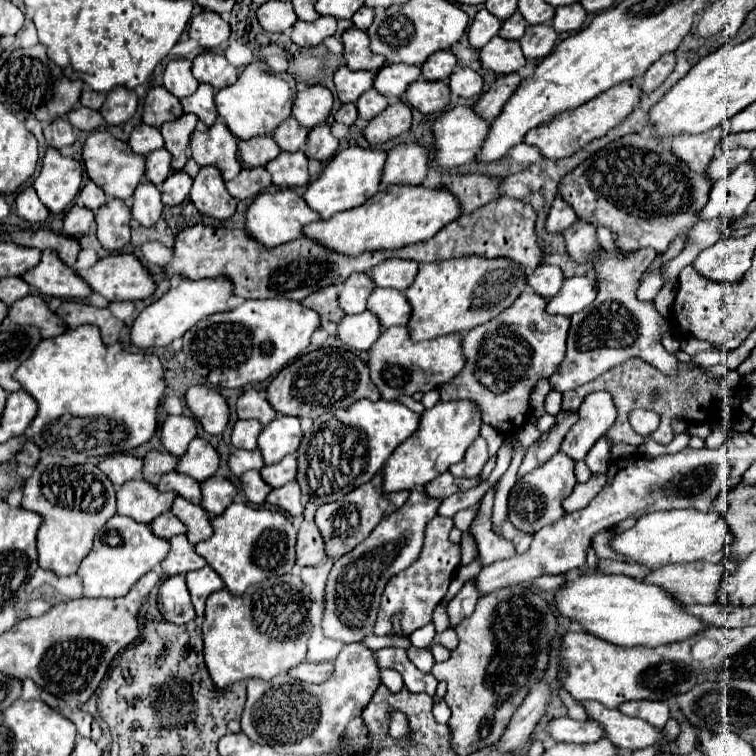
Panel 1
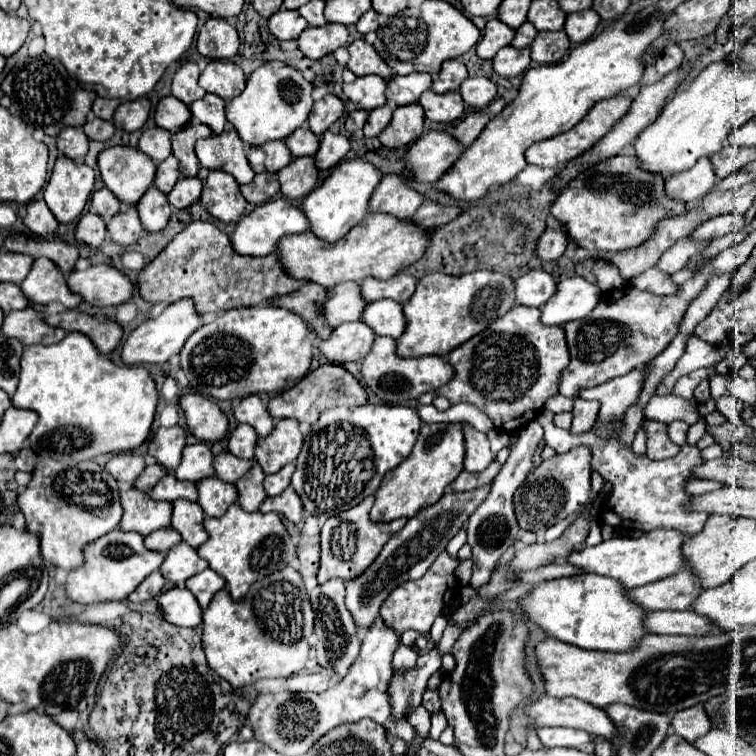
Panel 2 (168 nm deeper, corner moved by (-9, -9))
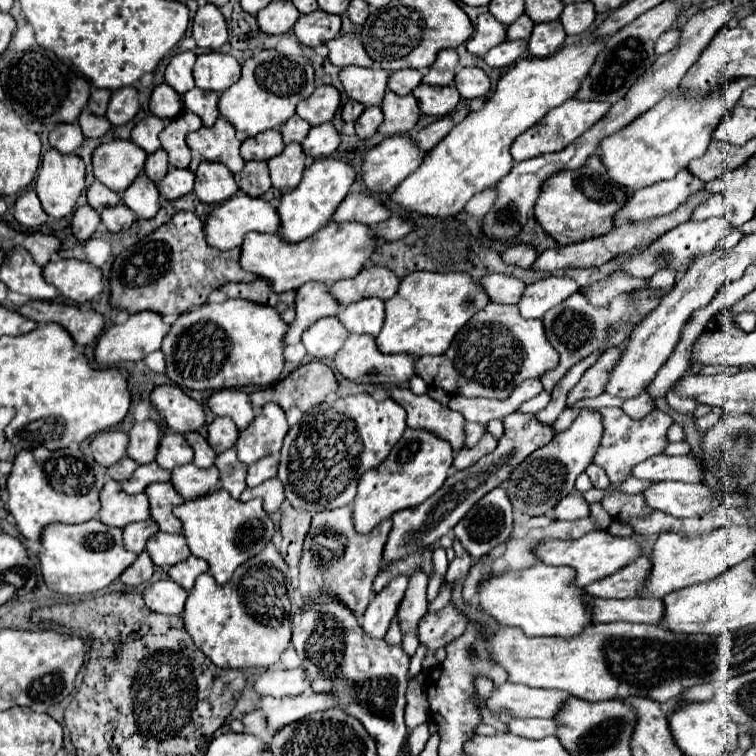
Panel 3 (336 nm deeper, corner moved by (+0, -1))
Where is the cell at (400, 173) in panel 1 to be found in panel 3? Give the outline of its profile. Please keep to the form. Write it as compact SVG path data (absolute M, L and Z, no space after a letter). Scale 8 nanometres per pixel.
M362 191L362 193L350 193L336 209L332 221L336 223L360 221L374 229L380 221L386 221L388 217L390 217L390 211L378 197L368 195L368 191Z

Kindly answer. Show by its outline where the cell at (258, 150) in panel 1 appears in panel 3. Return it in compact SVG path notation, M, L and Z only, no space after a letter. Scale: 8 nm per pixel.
M270 129L260 135L248 137L240 147L242 157L254 157L258 161L268 161L280 155L282 151L284 151L284 143L282 143L282 135L278 129Z

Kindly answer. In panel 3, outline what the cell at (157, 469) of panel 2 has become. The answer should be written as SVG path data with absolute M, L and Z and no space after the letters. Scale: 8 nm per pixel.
M124 457L120 463L116 463L116 465L112 465L112 467L108 469L108 475L110 475L112 479L116 479L116 481L122 483L124 479L132 477L132 471L136 471L136 467L138 467L138 463L136 463L134 459Z

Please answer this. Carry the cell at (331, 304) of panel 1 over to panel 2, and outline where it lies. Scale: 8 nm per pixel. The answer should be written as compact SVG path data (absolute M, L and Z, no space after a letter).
M307 283L289 295L281 295L281 297L273 299L271 305L289 309L291 313L303 317L307 327L313 329L319 339L327 339L333 329L325 327L325 321L321 319L321 309L319 309L321 307L319 301L325 301L325 295L327 295L325 287L317 287L315 283Z

